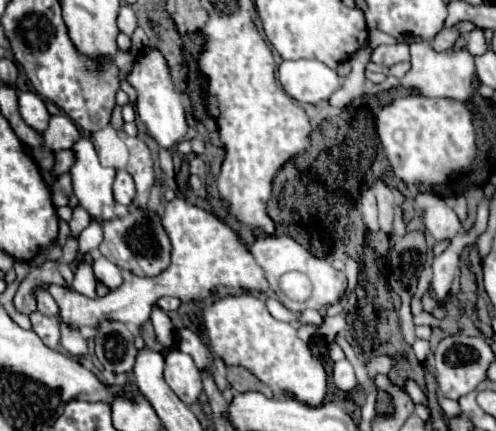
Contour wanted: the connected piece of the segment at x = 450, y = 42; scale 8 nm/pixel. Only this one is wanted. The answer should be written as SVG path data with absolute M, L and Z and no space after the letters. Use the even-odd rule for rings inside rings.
M453 27L453 29L443 29L441 33L437 33L437 37L433 39L433 49L437 51L447 51L447 49L453 49L455 47L455 41L461 37L459 29Z

